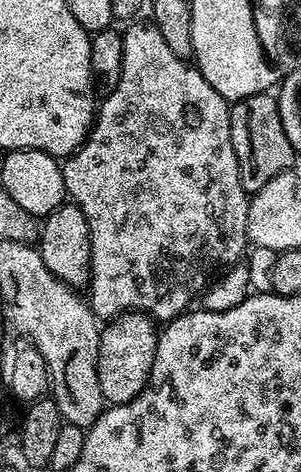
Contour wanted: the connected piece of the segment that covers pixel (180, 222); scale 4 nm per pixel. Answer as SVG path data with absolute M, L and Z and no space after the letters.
M135 22L130 25L131 29L123 32L123 57L121 58L121 82L117 82L117 86L111 92L106 93L107 100L98 105L95 123L91 125L91 134L87 140L70 156L62 161L63 177L65 178L65 186L67 187L68 197L81 210L81 214L85 214L85 222L89 222L89 238L91 239L91 283L89 285L89 305L100 321L106 322L116 316L120 316L122 312L145 312L152 320L156 322L166 322L179 316L181 313L188 311L192 307L191 299L198 297L200 293L208 287L209 281L212 279L211 268L226 269L228 266L238 265L243 260L243 251L249 248L247 238L247 206L249 203L249 194L241 186L241 174L237 170L237 154L233 154L233 138L231 137L231 110L229 101L221 94L217 94L217 90L213 90L213 86L209 86L209 82L205 82L203 75L199 73L194 63L188 62L184 57L173 54L173 49L165 42L165 38L161 38L161 30L155 28L154 23L139 24Z

